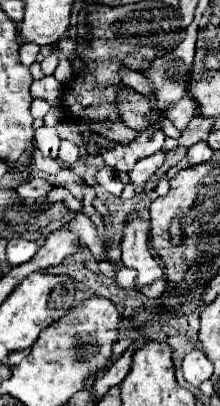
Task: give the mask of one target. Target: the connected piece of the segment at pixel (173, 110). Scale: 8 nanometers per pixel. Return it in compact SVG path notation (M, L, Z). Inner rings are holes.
M184 96L180 102L174 102L174 104L168 104L164 108L164 116L178 128L178 130L184 130L188 126L188 122L196 116L196 104L192 98Z

